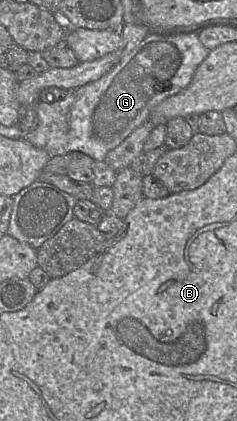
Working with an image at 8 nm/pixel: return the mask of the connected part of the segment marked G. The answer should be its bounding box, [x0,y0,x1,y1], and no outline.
[22,31,209,161]

